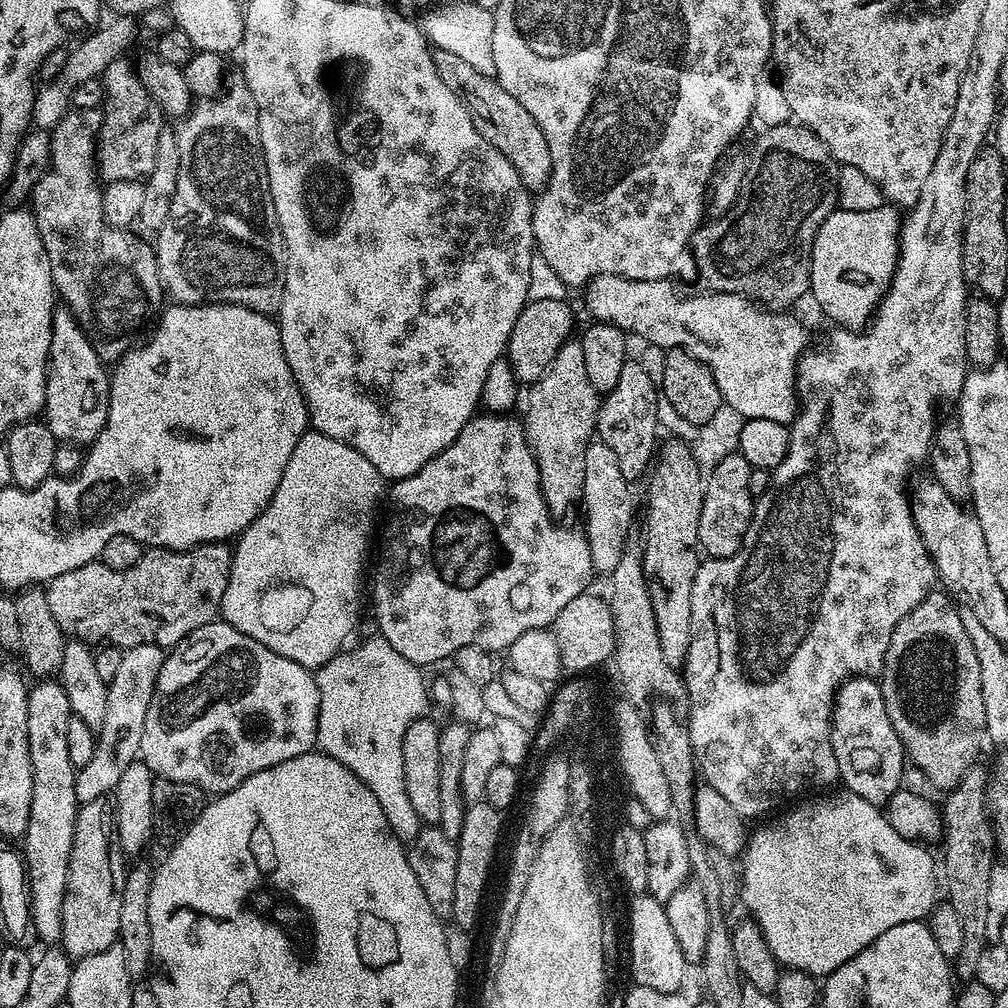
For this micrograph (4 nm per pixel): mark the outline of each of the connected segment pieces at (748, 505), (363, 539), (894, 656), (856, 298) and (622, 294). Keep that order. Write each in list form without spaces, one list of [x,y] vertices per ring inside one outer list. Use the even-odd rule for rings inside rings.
[[[739,451],[722,458],[712,471],[707,473],[698,538],[700,548],[709,557],[721,560],[732,556],[744,543],[744,535],[748,529],[748,523],[752,520],[754,507],[754,491],[752,492],[751,486],[748,485],[752,480],[752,475],[754,475],[752,465],[746,462],[746,458],[741,456]]]
[[[304,432],[302,438],[298,438],[298,446],[294,446],[294,454],[290,454],[290,462],[286,462],[286,470],[282,470],[278,490],[274,490],[262,514],[258,514],[258,518],[254,518],[254,522],[250,522],[250,526],[240,533],[232,548],[232,569],[226,582],[226,594],[222,594],[220,603],[223,623],[234,626],[234,630],[242,630],[242,634],[262,642],[262,646],[274,650],[274,654],[282,654],[282,658],[290,658],[290,662],[298,662],[306,669],[315,670],[330,662],[330,658],[334,658],[349,643],[348,635],[355,630],[356,619],[360,616],[360,587],[366,584],[364,563],[368,560],[368,543],[372,540],[372,519],[376,516],[376,503],[382,500],[385,492],[385,477],[358,450],[321,432]]]
[[[939,590],[929,592],[926,598],[922,598],[922,602],[918,602],[918,606],[914,606],[914,610],[910,610],[910,614],[906,614],[906,618],[902,618],[902,622],[898,622],[898,626],[894,626],[894,634],[890,634],[890,646],[884,655],[884,670],[879,673],[878,683],[882,690],[882,698],[886,702],[886,714],[890,714],[890,722],[904,744],[907,759],[911,763],[913,760],[920,767],[921,774],[934,787],[950,790],[958,786],[958,782],[962,782],[962,774],[966,774],[966,770],[970,770],[972,765],[981,759],[980,747],[983,746],[984,740],[986,741],[988,727],[986,726],[986,702],[982,702],[982,669],[978,666],[978,654],[974,654],[974,642],[970,642],[970,634],[966,634],[966,626],[962,626],[958,604],[947,596],[949,595],[947,591],[944,592]]]
[[[887,202],[883,203],[880,208],[874,210],[846,210],[840,208],[835,212],[831,212],[826,218],[826,222],[822,222],[822,226],[818,230],[818,234],[814,238],[814,246],[812,247],[812,269],[810,270],[811,299],[816,299],[816,304],[829,316],[833,321],[833,325],[853,330],[860,330],[871,321],[876,307],[880,305],[880,301],[884,299],[884,295],[888,292],[888,288],[892,285],[892,279],[896,273],[896,263],[900,261],[900,230],[902,227],[902,212],[899,207],[893,206]]]
[[[602,274],[595,276],[593,280],[589,280],[584,292],[584,304],[588,307],[588,312],[592,315],[591,319],[596,322],[607,322],[618,326],[626,334],[633,337],[641,336],[644,340],[649,340],[652,344],[657,344],[660,350],[669,348],[686,348],[691,356],[697,356],[707,364],[708,369],[714,374],[714,378],[720,387],[720,399],[725,404],[734,406],[738,413],[742,414],[745,420],[757,420],[758,418],[766,418],[770,422],[778,422],[785,426],[791,425],[792,421],[798,415],[798,400],[796,404],[796,388],[798,384],[798,365],[800,357],[804,355],[808,344],[808,332],[804,329],[804,324],[796,316],[791,316],[788,310],[773,310],[768,306],[761,306],[757,301],[748,299],[747,296],[741,296],[739,292],[718,292],[715,290],[704,290],[701,296],[684,296],[680,297],[678,293],[672,289],[673,281],[667,280],[631,280],[630,278],[622,278],[614,274]]]

